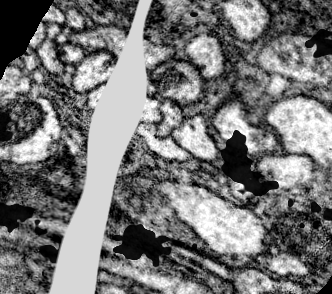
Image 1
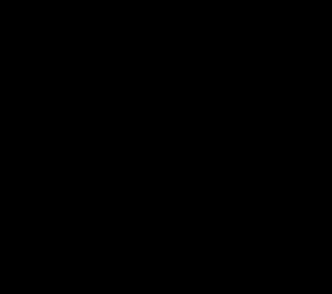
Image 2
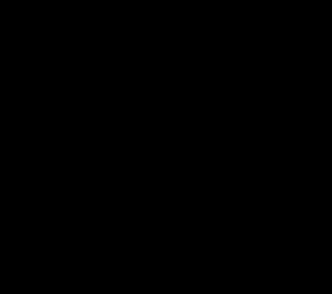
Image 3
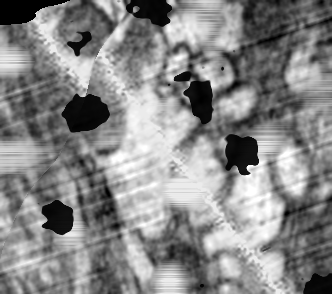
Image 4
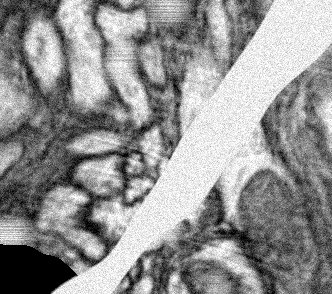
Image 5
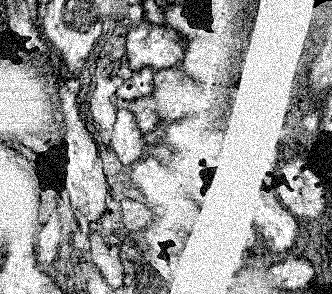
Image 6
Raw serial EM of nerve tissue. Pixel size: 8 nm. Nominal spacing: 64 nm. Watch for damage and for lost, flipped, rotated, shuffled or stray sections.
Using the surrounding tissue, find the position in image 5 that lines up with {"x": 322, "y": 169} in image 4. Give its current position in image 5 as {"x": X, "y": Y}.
{"x": 13, "y": 44}

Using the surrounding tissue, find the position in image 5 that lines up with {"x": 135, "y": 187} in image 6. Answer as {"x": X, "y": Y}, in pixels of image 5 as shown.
{"x": 152, "y": 100}

